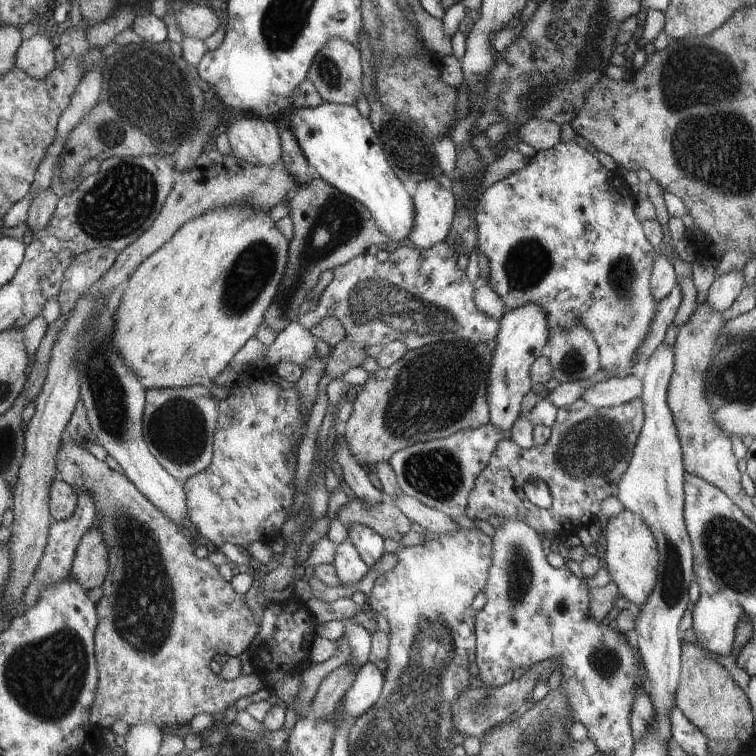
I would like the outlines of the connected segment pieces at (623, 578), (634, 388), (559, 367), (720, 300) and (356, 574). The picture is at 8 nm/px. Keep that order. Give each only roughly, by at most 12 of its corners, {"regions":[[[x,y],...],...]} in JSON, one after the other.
{"regions":[[[623,510],[605,526],[609,572],[633,608],[657,584],[655,538]],[[607,378],[579,400],[615,408],[641,398],[639,378]],[[583,324],[553,330],[543,354],[559,384],[601,368]],[[743,268],[717,276],[707,292],[707,304],[725,312],[741,288]],[[349,538],[335,548],[341,584],[357,582],[369,570]]]}

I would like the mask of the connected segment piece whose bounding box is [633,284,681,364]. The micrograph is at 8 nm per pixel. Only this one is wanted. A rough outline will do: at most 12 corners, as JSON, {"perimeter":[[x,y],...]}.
{"perimeter":[[681,288],[657,302],[649,336],[641,342],[635,364],[649,356],[665,340],[665,332],[681,302]]}

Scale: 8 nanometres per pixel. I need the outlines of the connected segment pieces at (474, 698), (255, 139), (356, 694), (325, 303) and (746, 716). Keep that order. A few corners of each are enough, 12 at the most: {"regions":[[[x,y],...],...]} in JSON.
{"regions":[[[557,658],[501,688],[467,688],[451,702],[457,734],[479,740],[525,704]],[[243,116],[227,130],[231,154],[271,166],[285,154],[279,126]],[[363,664],[345,692],[343,712],[361,718],[381,698],[385,672]],[[445,240],[399,246],[385,262],[337,266],[313,330],[339,318],[365,350],[399,340],[487,344],[479,312]],[[699,644],[681,650],[677,708],[707,740],[751,740],[749,698]]]}

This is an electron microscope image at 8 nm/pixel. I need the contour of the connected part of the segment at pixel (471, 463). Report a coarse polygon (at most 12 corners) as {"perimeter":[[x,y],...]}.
{"perimeter":[[493,424],[389,458],[401,494],[467,516],[475,478],[511,432]]}

